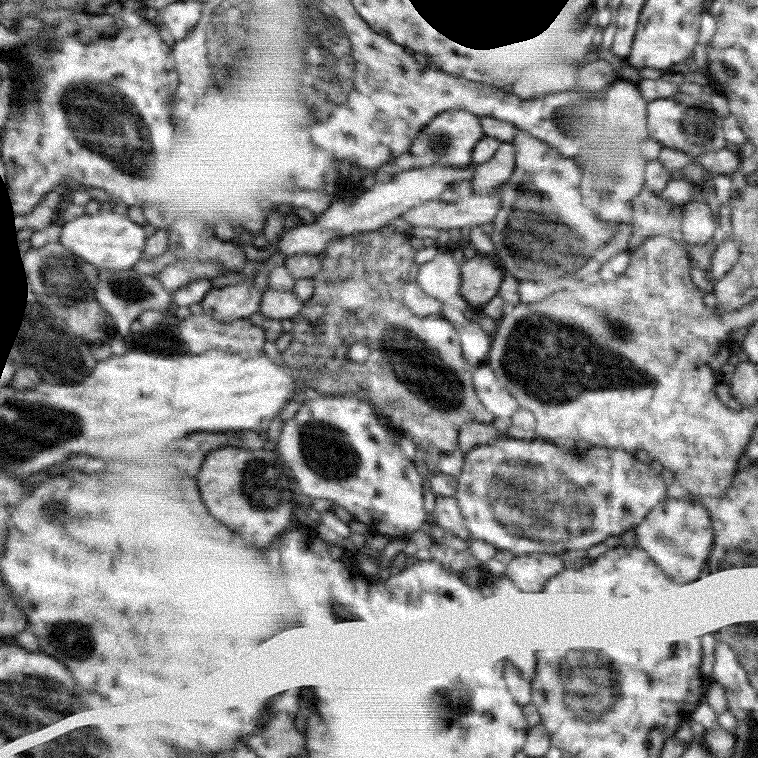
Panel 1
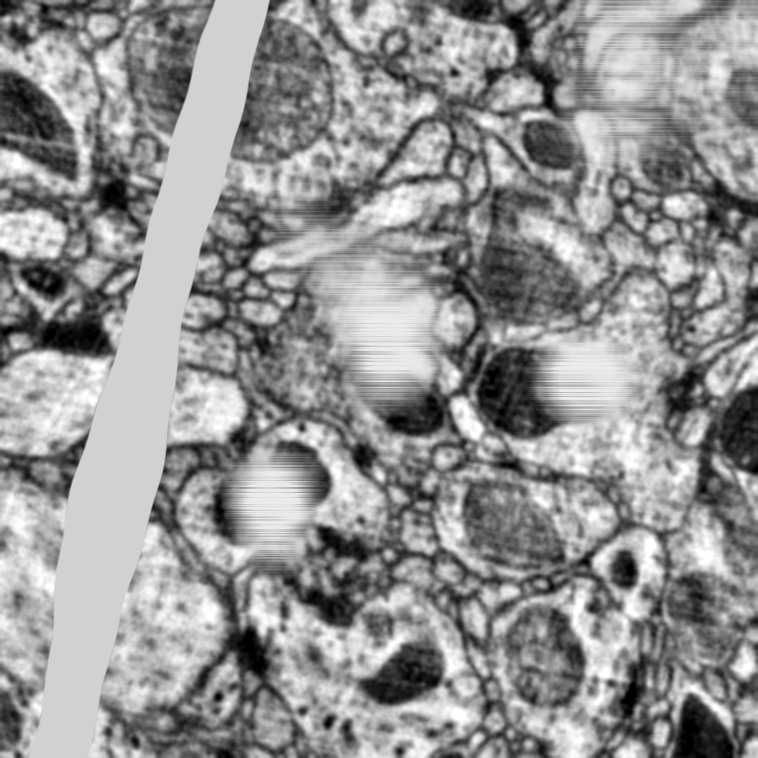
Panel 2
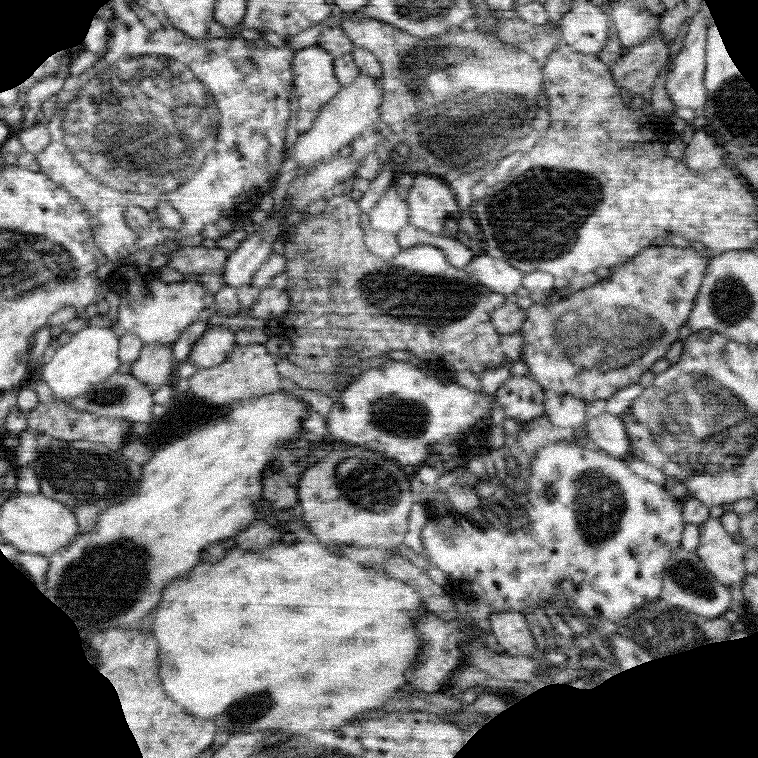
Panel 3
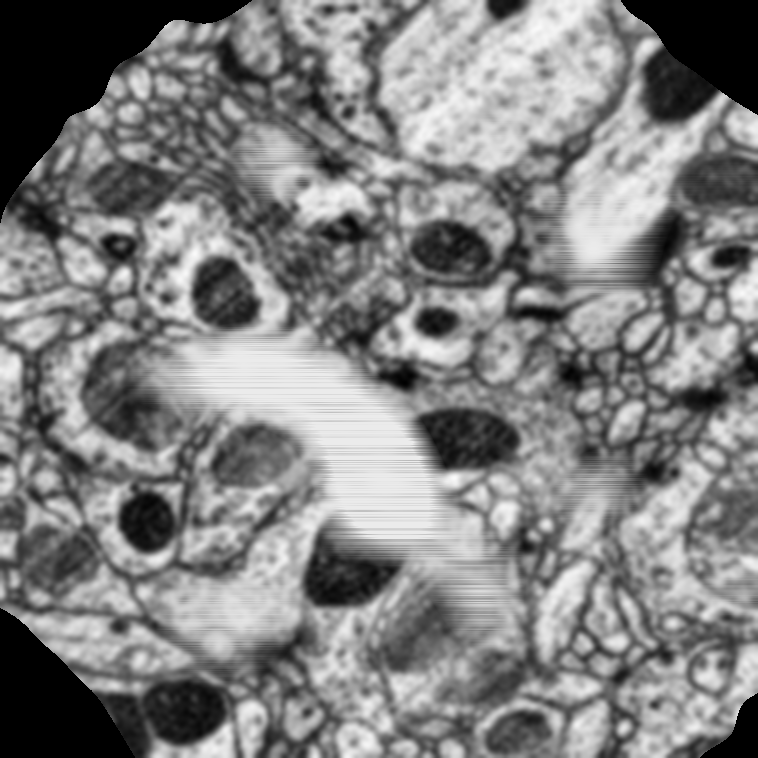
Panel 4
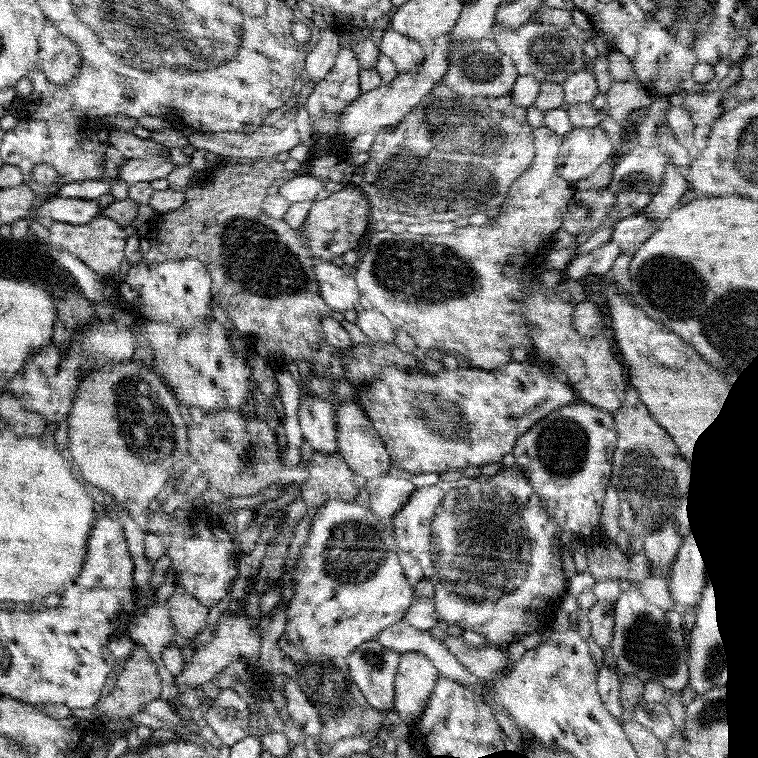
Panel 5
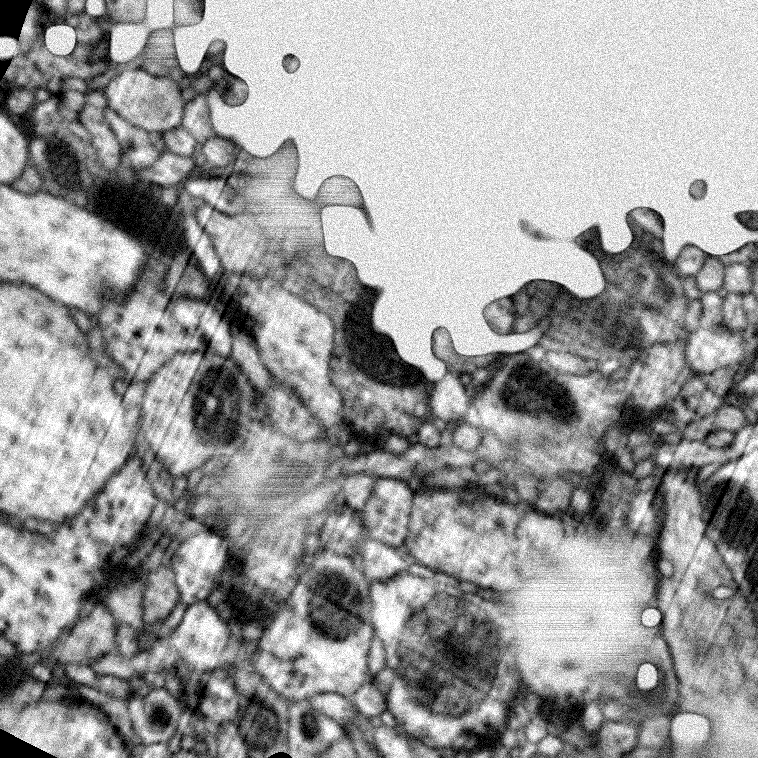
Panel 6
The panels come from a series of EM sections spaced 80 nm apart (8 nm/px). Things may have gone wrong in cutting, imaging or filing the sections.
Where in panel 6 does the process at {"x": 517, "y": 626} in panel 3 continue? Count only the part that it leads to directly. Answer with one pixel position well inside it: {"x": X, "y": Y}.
{"x": 161, "y": 596}

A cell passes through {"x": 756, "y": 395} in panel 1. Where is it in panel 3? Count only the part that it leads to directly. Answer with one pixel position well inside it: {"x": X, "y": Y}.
{"x": 705, "y": 153}

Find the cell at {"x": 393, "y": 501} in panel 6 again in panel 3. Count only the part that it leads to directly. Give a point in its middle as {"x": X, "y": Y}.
{"x": 564, "y": 410}

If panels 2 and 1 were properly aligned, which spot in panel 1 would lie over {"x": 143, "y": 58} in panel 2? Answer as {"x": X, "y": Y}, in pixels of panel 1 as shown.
{"x": 217, "y": 40}

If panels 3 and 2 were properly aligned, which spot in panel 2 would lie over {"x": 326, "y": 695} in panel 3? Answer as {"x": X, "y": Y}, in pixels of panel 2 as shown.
{"x": 27, "y": 646}

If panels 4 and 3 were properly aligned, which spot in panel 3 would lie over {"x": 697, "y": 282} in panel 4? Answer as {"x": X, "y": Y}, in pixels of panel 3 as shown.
{"x": 138, "y": 385}

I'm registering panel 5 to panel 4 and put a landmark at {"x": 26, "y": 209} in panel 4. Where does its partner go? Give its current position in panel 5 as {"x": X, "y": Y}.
{"x": 412, "y": 752}

